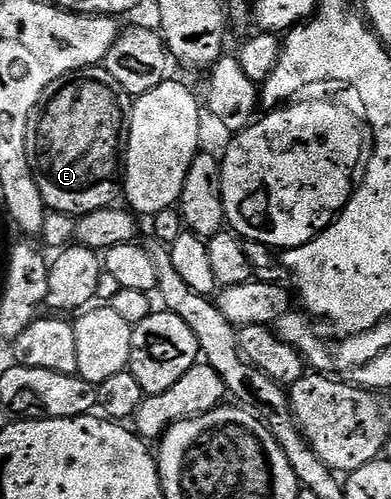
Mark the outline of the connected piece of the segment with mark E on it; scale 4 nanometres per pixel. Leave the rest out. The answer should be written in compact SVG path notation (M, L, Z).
M102 67L79 69L76 73L68 74L63 84L47 98L48 106L46 106L46 101L46 104L43 106L43 109L45 108L44 114L41 115L40 122L38 122L38 117L34 125L34 136L31 138L28 147L28 158L30 159L30 167L34 175L34 183L38 183L38 191L42 191L42 199L44 200L45 206L47 206L51 212L79 215L81 213L89 213L90 211L98 211L99 209L107 209L115 202L112 200L115 199L116 193L118 197L118 190L122 185L122 138L126 133L126 101L124 105L124 100L126 100L125 94L114 79L114 75L110 75Z

